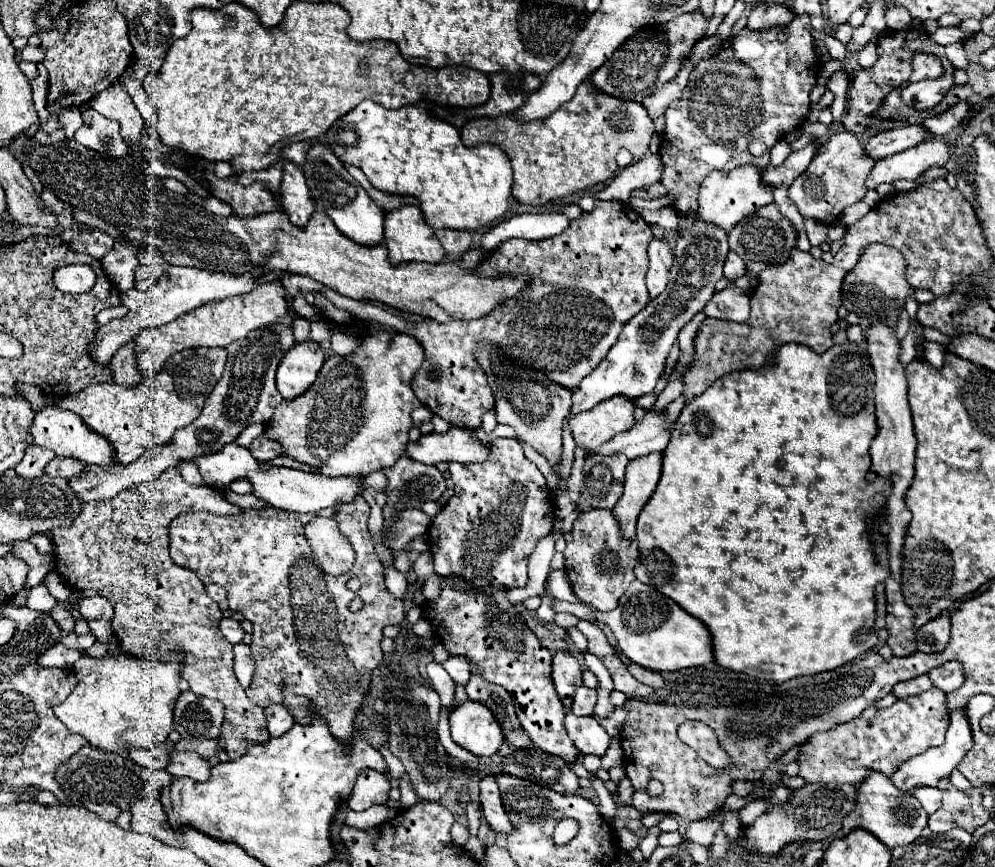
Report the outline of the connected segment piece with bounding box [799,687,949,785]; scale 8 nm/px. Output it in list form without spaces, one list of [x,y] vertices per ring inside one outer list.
[[[931,687],[927,693],[899,699],[887,709],[879,709],[873,719],[851,719],[831,731],[819,731],[807,739],[799,755],[799,775],[807,783],[851,783],[857,785],[867,769],[893,775],[901,763],[923,753],[933,745],[941,745],[949,725],[947,695]]]

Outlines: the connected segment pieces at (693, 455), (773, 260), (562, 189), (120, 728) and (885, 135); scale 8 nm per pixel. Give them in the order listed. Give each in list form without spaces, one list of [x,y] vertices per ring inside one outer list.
[[[845,341],[843,345],[833,345],[829,351],[819,355],[807,349],[807,345],[785,343],[775,349],[771,361],[767,361],[761,369],[743,369],[719,377],[715,385],[707,387],[699,397],[687,403],[675,421],[671,441],[663,451],[663,471],[659,485],[637,519],[635,537],[641,567],[635,567],[635,577],[677,601],[687,613],[695,615],[709,627],[715,661],[721,667],[737,673],[745,671],[749,675],[767,677],[781,683],[799,675],[831,671],[879,643],[877,635],[873,635],[875,585],[889,577],[889,563],[887,545],[885,538],[879,534],[878,521],[881,509],[891,495],[891,483],[885,477],[867,481],[867,473],[871,471],[869,445],[879,433],[873,387],[875,371],[863,345]]]
[[[769,203],[765,207],[761,207],[759,211],[755,211],[753,215],[745,217],[743,221],[739,221],[739,225],[735,225],[729,233],[729,247],[733,251],[737,251],[749,265],[749,269],[753,271],[763,271],[769,263],[777,265],[779,261],[787,259],[787,253],[795,247],[795,227],[779,213],[775,203]]]
[[[589,79],[577,87],[567,103],[545,119],[517,121],[511,113],[497,119],[471,119],[461,129],[467,147],[493,143],[509,155],[515,171],[513,197],[527,205],[543,205],[611,179],[619,171],[615,163],[617,151],[629,149],[635,157],[641,157],[647,153],[653,133],[653,121],[641,103],[601,93]]]
[[[83,655],[73,665],[73,671],[77,687],[53,709],[71,733],[83,735],[89,745],[105,749],[107,753],[162,743],[168,746],[168,735],[173,729],[173,707],[179,695],[179,661],[147,661],[141,657],[123,659],[123,655],[103,655],[101,659],[95,659]]]
[[[905,125],[905,127],[893,127],[887,131],[879,131],[875,137],[871,137],[865,145],[865,153],[873,159],[891,157],[899,151],[911,149],[933,135],[923,125]]]

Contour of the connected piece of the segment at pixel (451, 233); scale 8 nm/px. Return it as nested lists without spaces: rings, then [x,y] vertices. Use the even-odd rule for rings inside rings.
[[[433,229],[433,233],[437,235],[437,239],[441,241],[443,249],[453,255],[453,257],[461,257],[473,243],[473,237],[469,231],[457,231],[457,229]]]

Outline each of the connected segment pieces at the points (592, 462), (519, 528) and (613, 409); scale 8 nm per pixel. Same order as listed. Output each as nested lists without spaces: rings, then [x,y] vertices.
[[[623,453],[585,457],[581,487],[583,503],[593,509],[613,509],[623,493],[627,463],[629,459],[623,457]]]
[[[499,439],[483,463],[449,463],[455,495],[443,505],[429,527],[429,549],[435,573],[461,577],[473,587],[525,587],[527,561],[539,539],[547,537],[555,521],[555,505],[543,473],[523,455],[517,439]]]
[[[611,397],[611,401],[603,401],[595,405],[595,409],[573,415],[569,419],[569,429],[577,447],[583,451],[597,451],[615,435],[629,431],[635,425],[633,409],[633,401]]]

